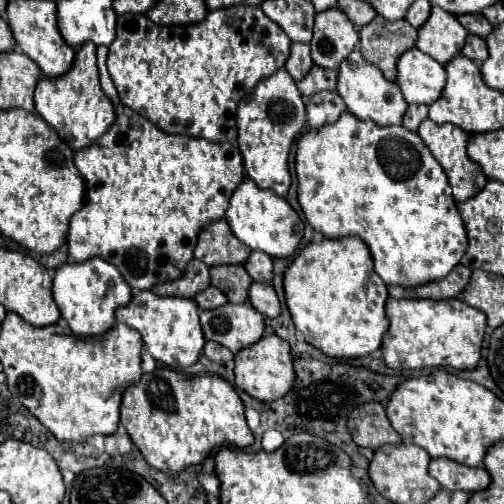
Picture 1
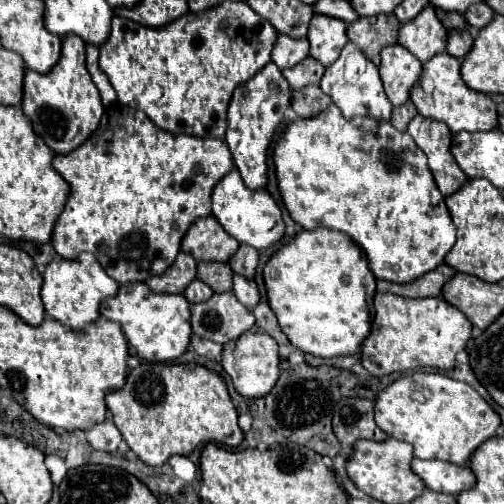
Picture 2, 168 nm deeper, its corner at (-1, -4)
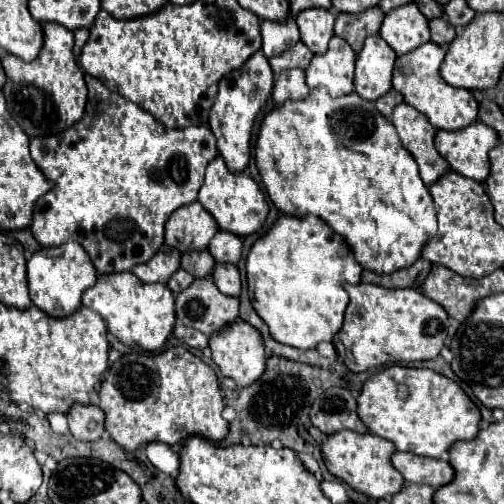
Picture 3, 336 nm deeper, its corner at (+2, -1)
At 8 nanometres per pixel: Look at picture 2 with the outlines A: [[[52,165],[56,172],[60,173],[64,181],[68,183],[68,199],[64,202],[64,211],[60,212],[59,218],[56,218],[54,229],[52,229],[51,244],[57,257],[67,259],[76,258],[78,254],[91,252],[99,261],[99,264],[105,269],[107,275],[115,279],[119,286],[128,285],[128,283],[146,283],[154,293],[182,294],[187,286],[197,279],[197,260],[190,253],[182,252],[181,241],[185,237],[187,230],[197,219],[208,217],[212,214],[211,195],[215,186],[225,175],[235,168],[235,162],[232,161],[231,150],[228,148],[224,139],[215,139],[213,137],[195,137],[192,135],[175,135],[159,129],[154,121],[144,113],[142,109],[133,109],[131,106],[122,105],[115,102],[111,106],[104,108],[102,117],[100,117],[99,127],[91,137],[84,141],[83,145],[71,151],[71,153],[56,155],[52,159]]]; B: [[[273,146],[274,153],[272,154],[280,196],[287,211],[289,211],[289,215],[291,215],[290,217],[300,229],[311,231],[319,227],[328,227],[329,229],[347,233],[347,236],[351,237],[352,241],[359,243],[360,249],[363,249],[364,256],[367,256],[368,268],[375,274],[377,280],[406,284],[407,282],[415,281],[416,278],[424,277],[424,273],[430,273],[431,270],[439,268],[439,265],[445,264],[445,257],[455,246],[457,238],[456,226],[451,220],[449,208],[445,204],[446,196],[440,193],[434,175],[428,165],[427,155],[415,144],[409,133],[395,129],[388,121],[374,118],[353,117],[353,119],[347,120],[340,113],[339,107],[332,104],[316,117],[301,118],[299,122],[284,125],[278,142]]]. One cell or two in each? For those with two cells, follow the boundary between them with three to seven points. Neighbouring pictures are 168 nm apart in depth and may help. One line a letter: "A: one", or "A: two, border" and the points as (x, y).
A: two, border (181, 252), (162, 273), (158, 276), (149, 277), (146, 282)
B: one

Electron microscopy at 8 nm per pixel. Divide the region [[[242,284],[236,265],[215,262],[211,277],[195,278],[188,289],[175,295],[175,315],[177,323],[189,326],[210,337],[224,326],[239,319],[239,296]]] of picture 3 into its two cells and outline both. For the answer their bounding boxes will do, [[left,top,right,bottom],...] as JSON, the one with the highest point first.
[[211,262,242,297],[175,277,239,337]]

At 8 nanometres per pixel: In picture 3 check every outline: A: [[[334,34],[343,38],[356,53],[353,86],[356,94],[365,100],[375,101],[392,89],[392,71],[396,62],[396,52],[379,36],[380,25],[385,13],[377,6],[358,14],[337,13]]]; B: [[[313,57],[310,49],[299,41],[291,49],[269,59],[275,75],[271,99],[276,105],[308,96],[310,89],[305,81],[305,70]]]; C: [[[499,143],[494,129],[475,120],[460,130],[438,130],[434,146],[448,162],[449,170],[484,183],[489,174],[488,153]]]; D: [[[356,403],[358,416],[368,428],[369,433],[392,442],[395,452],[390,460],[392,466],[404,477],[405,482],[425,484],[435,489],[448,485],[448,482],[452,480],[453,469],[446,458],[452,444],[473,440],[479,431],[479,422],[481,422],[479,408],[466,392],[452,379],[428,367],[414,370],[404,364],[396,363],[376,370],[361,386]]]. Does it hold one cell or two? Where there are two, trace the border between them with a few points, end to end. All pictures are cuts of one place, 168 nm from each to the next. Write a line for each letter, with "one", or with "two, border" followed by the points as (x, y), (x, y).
A: two, border (378, 34), (369, 35), (356, 53)
B: two, border (304, 70), (301, 68), (284, 69), (275, 75)
C: one
D: two, border (395, 451), (411, 451), (420, 455), (441, 456), (445, 458)

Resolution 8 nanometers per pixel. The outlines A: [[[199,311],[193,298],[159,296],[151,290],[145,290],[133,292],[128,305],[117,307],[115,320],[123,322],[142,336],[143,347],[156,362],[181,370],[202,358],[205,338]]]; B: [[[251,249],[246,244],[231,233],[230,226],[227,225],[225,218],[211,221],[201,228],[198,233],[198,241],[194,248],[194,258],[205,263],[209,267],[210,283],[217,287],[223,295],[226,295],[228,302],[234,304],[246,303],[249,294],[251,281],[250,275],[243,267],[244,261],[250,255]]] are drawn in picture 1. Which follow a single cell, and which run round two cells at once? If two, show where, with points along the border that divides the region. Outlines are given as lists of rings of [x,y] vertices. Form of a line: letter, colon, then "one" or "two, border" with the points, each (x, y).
A: one
B: two, border (242, 265), (231, 263), (215, 264), (209, 267)

